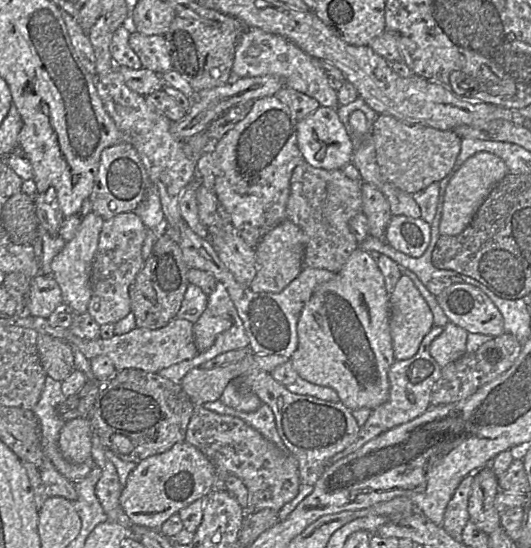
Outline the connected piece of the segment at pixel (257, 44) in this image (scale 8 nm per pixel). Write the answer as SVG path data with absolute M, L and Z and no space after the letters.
M246 28L240 36L233 64L234 78L251 78L275 75L285 80L285 86L297 90L319 102L321 106L338 108L337 91L329 84L329 77L317 59L306 54L290 40L257 28Z

